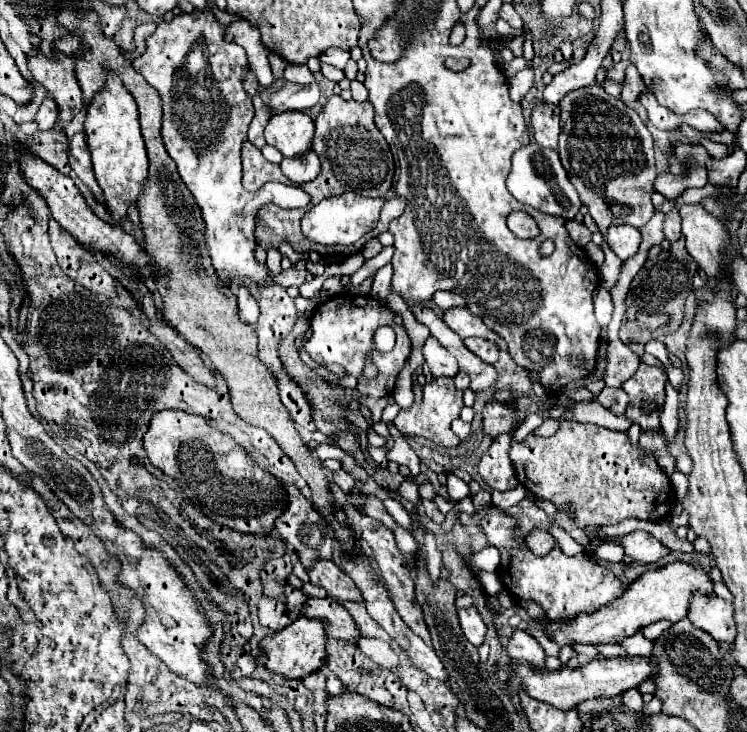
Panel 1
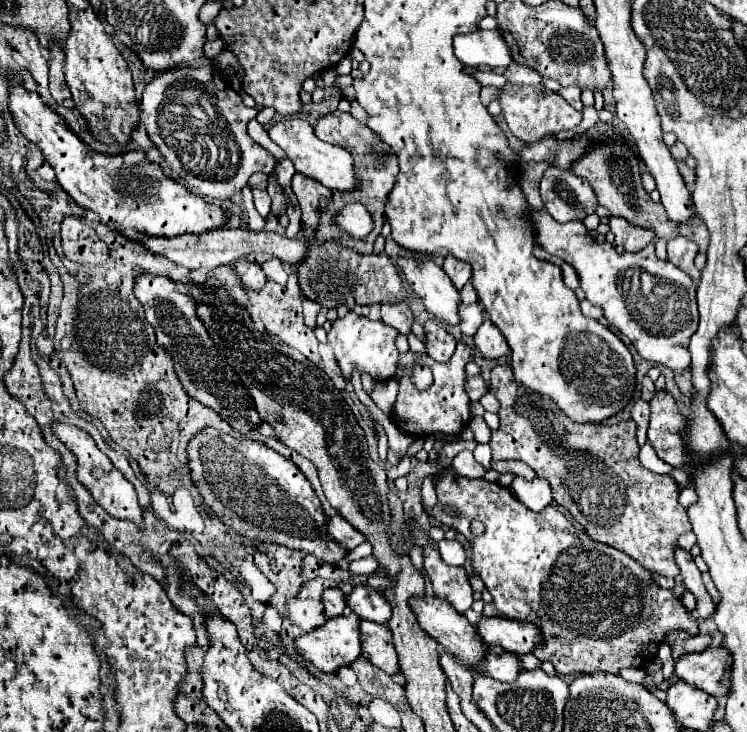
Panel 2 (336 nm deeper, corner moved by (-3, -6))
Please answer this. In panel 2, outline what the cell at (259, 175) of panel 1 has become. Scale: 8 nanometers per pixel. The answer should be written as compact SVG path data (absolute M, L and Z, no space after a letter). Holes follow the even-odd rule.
M336 110L336 112L324 114L324 116L318 120L318 124L314 126L314 134L318 134L320 140L324 140L324 142L328 142L328 144L334 144L334 146L342 146L344 150L350 152L352 158L354 158L354 170L356 170L356 178L358 178L358 188L346 190L346 192L334 190L330 204L328 204L324 210L320 210L320 214L318 214L320 222L318 222L316 240L320 240L320 242L336 242L336 240L338 240L340 246L344 246L344 248L352 248L352 250L356 250L356 252L370 254L370 252L372 252L372 244L374 244L374 240L380 236L380 230L382 230L382 226L384 226L384 222L386 222L382 210L384 210L384 204L386 204L386 198L388 198L390 190L394 188L396 176L398 176L398 172L400 172L400 168L398 168L398 156L392 152L392 148L390 148L386 142L380 140L380 136L376 136L368 126L356 122L356 120L352 118L352 114L348 114L348 112L338 112L338 110ZM348 202L362 202L362 204L372 212L372 216L374 216L374 230L372 230L372 234L366 236L364 240L352 240L352 238L348 238L346 234L342 236L342 234L336 230L336 226L332 226L332 224L328 226L328 216L332 216L336 210L340 210L340 208L342 208L344 204L348 204Z

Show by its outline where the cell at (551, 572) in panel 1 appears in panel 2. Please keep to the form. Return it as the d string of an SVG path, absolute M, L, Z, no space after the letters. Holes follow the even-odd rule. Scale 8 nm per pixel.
M452 470L440 472L436 492L438 504L430 514L438 522L454 526L472 542L472 570L484 580L496 608L506 618L532 622L542 630L544 648L538 648L534 654L540 660L550 660L558 674L616 674L620 668L642 668L656 658L658 646L670 630L686 630L690 636L698 632L696 620L684 610L680 600L670 590L660 588L648 570L628 554L590 540L588 534L578 530L560 510L546 506L540 512L532 512L510 492L510 488L482 478L462 478ZM446 506L454 506L458 514L448 514ZM472 520L480 520L486 526L484 536L472 536Z

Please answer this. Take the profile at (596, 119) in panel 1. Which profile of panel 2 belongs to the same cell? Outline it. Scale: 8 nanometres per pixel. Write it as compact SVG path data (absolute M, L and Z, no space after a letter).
M596 122L594 128L578 134L574 138L582 138L582 136L596 138L596 144L590 150L586 150L578 160L572 162L572 172L590 182L590 186L594 188L594 192L598 196L598 204L608 208L612 216L620 216L620 218L632 222L634 226L656 232L656 236L662 240L676 238L678 224L668 220L668 216L664 214L664 208L660 204L654 204L642 186L644 162L628 146L628 138L624 134L620 134L620 130L614 124L608 124L608 122Z

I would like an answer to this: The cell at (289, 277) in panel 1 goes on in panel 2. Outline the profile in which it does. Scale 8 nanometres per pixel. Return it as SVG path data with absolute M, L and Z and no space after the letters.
M272 258L272 260L264 262L264 264L262 264L262 270L264 270L264 274L268 276L268 280L274 280L274 282L278 282L278 284L286 286L288 272L286 272L284 264L282 264L278 258Z

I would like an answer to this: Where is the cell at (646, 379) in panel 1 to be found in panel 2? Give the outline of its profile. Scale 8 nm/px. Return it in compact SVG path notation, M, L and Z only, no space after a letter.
M664 390L656 392L650 402L648 440L652 442L656 454L672 466L684 466L684 462L692 460L682 446L684 422L686 418L678 412L674 398Z

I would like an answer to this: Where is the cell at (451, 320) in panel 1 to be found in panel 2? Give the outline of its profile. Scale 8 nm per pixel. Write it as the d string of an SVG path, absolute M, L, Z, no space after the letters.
M398 260L410 288L424 302L426 310L436 318L452 326L460 326L460 294L452 286L450 278L434 262Z

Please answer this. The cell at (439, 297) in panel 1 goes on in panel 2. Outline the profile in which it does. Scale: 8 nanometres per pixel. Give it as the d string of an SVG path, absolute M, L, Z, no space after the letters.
M450 256L444 258L442 270L448 274L448 278L458 290L462 290L462 286L470 280L470 272L472 272L472 268L466 262L460 262L458 258L450 258Z

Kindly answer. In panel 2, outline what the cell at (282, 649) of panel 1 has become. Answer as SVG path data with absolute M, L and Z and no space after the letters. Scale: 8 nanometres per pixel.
M350 614L350 616L336 616L332 620L326 620L326 624L322 624L320 628L308 632L308 634L302 634L296 638L296 652L306 660L310 662L314 668L318 668L320 672L336 672L338 668L342 666L348 666L350 662L354 662L360 654L362 654L362 646L360 646L360 632L358 632L358 626L360 626L360 618L356 614Z

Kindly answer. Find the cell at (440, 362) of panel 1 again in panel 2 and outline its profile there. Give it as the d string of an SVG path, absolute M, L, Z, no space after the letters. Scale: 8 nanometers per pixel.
M468 376L468 378L466 378L466 392L468 392L468 396L470 396L472 402L480 400L486 390L488 390L488 388L486 388L482 376Z

